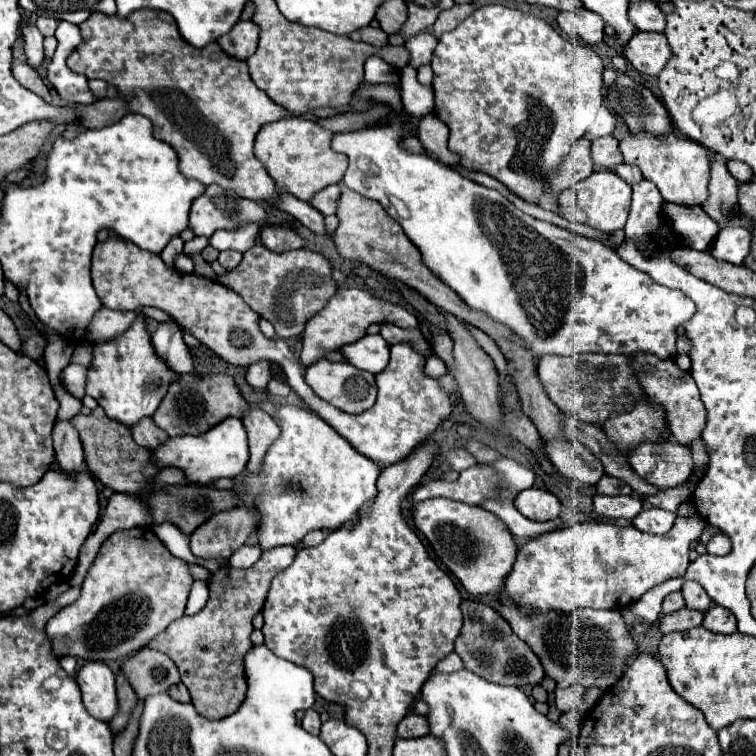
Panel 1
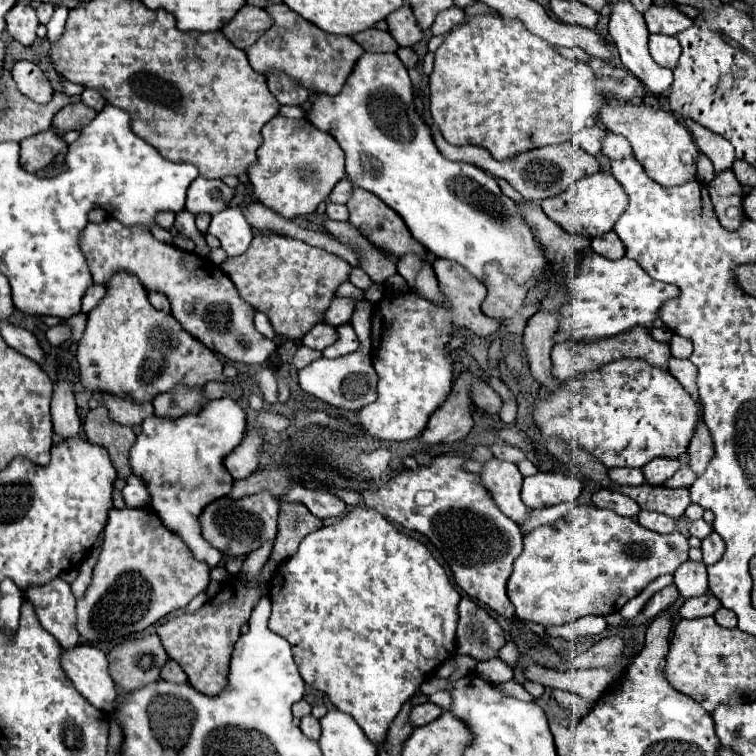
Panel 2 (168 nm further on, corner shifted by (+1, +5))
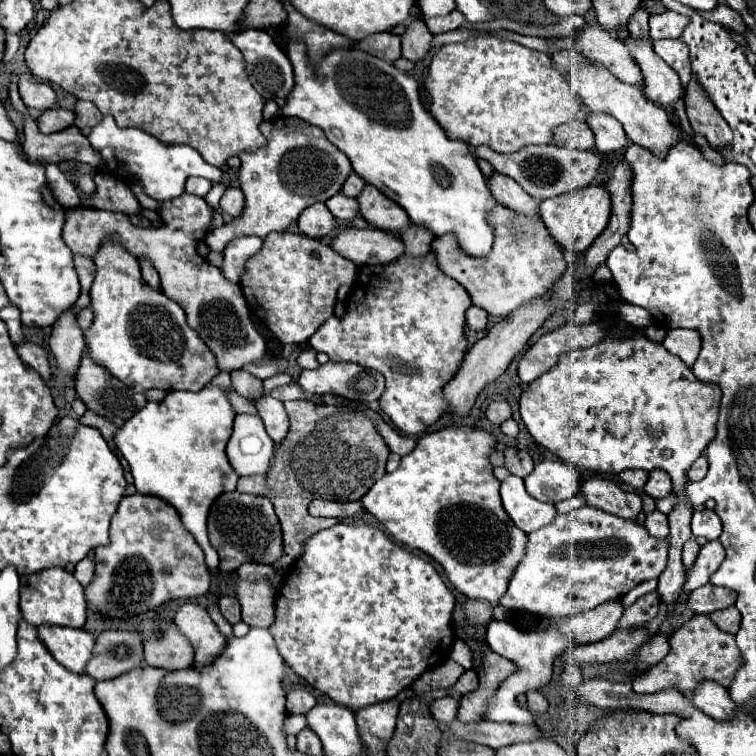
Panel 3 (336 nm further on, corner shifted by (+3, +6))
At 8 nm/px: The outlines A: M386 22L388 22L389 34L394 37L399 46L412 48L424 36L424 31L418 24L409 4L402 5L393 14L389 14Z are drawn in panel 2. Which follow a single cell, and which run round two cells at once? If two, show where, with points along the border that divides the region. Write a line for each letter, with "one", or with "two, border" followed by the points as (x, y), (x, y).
A: one

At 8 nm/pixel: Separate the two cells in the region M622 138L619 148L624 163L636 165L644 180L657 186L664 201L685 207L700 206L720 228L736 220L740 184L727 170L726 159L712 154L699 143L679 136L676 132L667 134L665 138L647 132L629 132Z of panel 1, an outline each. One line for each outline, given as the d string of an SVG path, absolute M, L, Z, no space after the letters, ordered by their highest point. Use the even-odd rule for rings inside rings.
M676 132L665 138L652 133L628 133L619 142L624 163L636 165L644 180L657 186L664 201L685 207L701 206L709 198L711 152L692 139L679 136Z
M712 153L710 156L709 198L700 207L717 226L725 228L731 221L736 220L740 184L727 170L726 159Z

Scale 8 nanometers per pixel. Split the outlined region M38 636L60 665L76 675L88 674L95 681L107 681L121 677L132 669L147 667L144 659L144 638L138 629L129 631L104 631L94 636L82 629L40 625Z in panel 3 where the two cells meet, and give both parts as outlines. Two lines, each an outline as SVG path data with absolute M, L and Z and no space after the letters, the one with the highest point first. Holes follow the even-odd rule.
M40 625L38 636L60 665L76 675L86 674L86 664L92 659L95 636L82 629Z
M138 629L108 630L95 636L94 653L86 664L86 674L99 682L116 679L143 667L147 667L144 638Z

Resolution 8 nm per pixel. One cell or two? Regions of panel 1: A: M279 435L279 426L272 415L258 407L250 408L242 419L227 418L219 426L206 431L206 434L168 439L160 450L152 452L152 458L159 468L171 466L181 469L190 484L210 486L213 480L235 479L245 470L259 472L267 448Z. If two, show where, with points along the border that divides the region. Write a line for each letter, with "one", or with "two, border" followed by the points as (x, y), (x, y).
A: two, border (241, 419), (249, 453), (245, 466), (246, 469)

